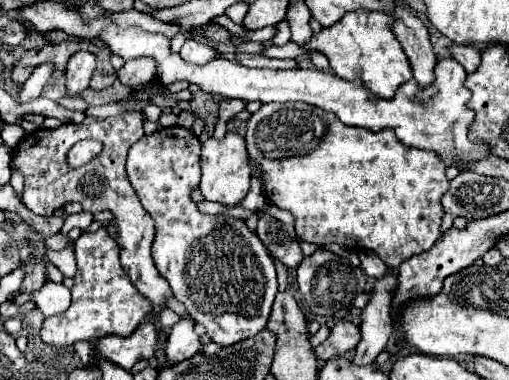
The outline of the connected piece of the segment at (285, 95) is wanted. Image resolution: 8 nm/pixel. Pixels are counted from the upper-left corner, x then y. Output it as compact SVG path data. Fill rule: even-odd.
M107 25L107 29L99 33L99 39L111 49L111 53L123 57L125 61L139 57L153 57L157 63L155 79L163 85L175 81L187 81L191 85L197 85L203 93L223 95L231 99L235 97L241 101L261 101L261 103L303 101L335 113L337 119L345 125L363 127L369 131L381 131L385 127L393 127L403 145L435 151L441 157L447 157L455 163L467 165L483 161L491 155L487 143L469 139L469 127L475 119L475 113L467 107L471 91L463 85L467 77L465 69L453 59L441 59L435 65L435 81L427 89L423 89L421 85L417 85L415 79L411 79L397 89L395 97L381 99L363 89L361 85L355 85L353 81L343 81L341 77L335 77L333 73L319 69L303 69L303 67L279 69L279 71L257 69L257 67L251 69L221 57L207 65L187 65L179 57L179 53L171 51L171 41L167 37L163 37L161 33L147 33L145 29L137 27L123 29L119 25ZM371 99L377 99L377 103L373 103Z

